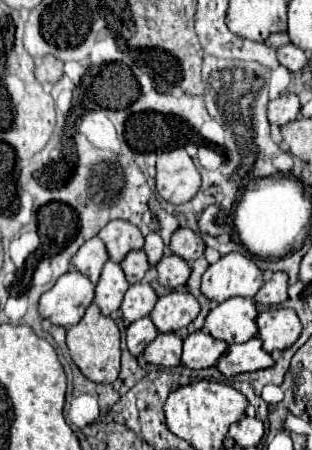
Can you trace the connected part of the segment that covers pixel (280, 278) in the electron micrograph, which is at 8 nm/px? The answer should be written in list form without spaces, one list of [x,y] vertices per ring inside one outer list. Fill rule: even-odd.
[[[272,272],[272,276],[264,282],[260,292],[254,296],[258,304],[282,304],[288,298],[288,274],[286,272]]]

